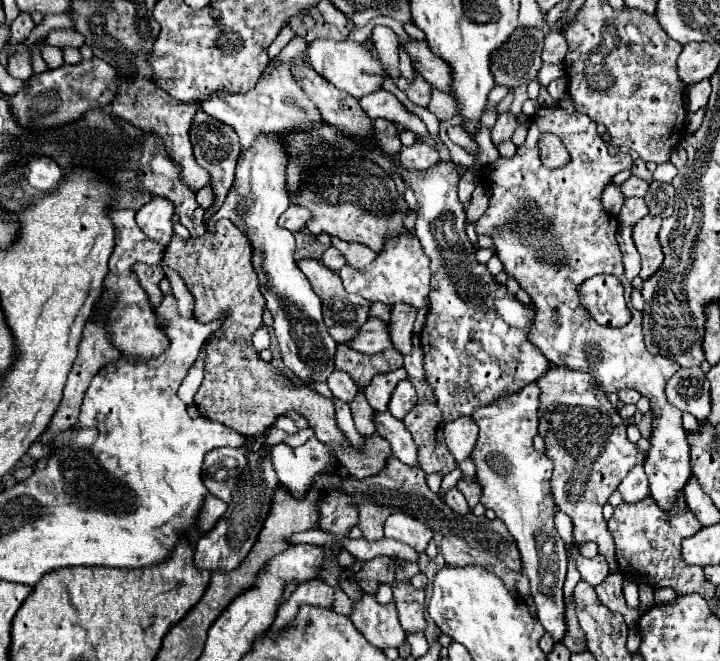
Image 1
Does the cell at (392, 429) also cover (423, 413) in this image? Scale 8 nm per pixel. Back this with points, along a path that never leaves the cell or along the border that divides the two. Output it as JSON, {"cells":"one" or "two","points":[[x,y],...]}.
{"cells":"two","points":[[404,421],[405,427],[408,429],[408,432],[412,434],[412,438],[414,439],[414,442],[417,446],[417,459],[419,460],[419,467]]}

